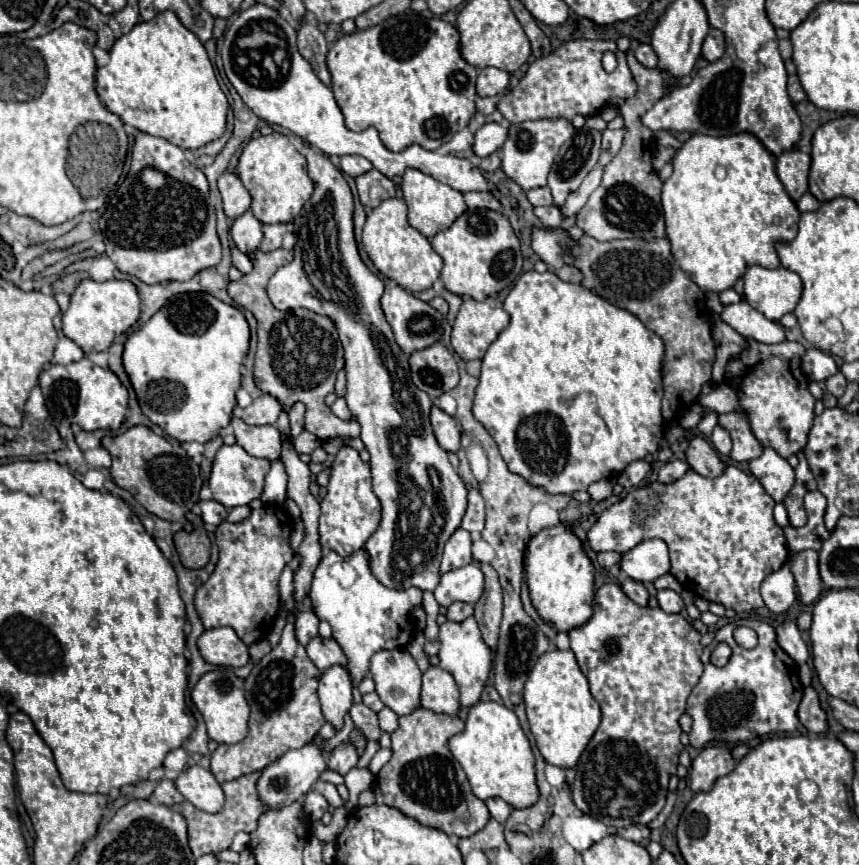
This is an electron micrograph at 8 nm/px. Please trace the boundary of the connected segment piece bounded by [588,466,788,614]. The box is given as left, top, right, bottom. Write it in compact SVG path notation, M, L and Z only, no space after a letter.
M726 466L724 472L716 478L704 478L694 470L688 470L674 484L650 484L646 488L636 488L624 500L612 504L608 510L600 514L600 518L588 530L588 544L594 552L628 552L642 540L662 538L670 548L672 570L670 574L696 596L718 602L724 608L732 608L738 614L752 612L764 606L760 596L762 580L776 572L788 560L788 548L784 540L782 528L774 522L772 510L774 500L762 484L754 478L738 470L736 466Z

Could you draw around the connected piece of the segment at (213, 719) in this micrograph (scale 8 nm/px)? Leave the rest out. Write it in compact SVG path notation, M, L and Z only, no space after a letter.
M218 668L218 670L206 672L198 680L194 690L190 692L192 702L196 704L198 712L202 714L202 718L206 722L208 736L218 744L236 744L236 742L244 740L244 736L248 734L250 708L248 708L248 702L244 698L242 682L244 680L238 678L230 668Z

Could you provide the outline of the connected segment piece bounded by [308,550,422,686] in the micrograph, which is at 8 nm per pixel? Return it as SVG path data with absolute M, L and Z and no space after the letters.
M364 550L354 552L350 558L340 558L336 552L326 552L314 572L310 588L312 612L332 626L332 636L348 656L348 672L358 686L370 670L370 658L380 650L406 648L414 634L410 614L422 606L422 590L408 588L392 590L380 584L368 566Z

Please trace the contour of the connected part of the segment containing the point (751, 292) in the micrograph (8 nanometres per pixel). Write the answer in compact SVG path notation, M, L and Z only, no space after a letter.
M750 266L744 274L744 300L758 312L762 312L768 320L778 322L784 314L792 312L802 296L802 280L798 274L786 270L786 268L762 268L762 266Z

